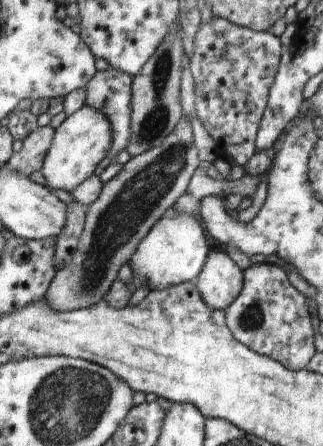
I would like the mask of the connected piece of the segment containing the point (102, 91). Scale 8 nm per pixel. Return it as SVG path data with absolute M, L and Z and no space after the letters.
M116 67L95 74L88 85L85 105L102 111L115 129L111 158L126 149L131 139L131 97L134 77Z

